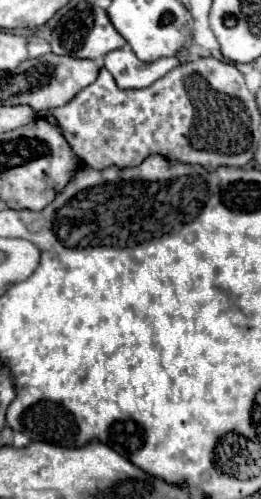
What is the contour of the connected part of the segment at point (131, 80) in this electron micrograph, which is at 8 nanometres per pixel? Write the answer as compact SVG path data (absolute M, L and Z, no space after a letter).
M128 46L108 52L104 56L104 68L114 76L120 88L146 88L178 64L180 62L176 56L158 58L154 62L142 62Z

